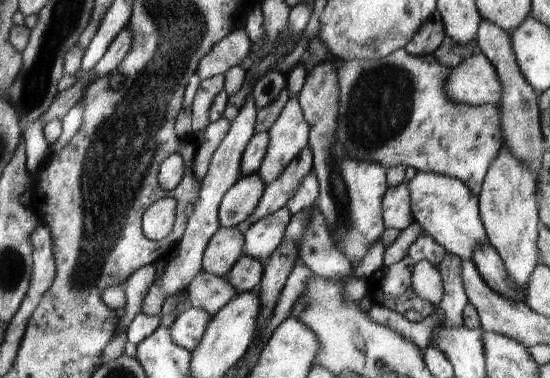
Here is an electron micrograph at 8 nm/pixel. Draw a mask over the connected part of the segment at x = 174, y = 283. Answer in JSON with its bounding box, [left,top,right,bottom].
[143,84,257,316]

